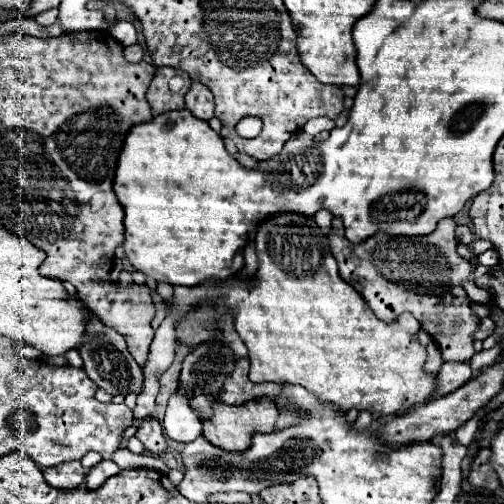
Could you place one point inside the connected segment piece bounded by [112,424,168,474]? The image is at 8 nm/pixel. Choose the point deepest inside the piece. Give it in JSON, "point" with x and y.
{"point":[123,457]}

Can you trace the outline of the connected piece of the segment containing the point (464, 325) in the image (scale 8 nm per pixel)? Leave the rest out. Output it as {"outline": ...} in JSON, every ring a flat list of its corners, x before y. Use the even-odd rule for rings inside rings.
{"outline":[[342,218,332,220,332,228,328,234,330,240,330,250,338,262,338,270,344,282,354,286,366,304,374,310,374,314,384,320,392,322,396,320,402,312,412,312,416,320,420,320,420,326,434,336,434,340,442,348,442,358,444,362,466,362,474,356,472,348,472,334,478,328,478,318,470,310,470,298,458,298,462,290,462,282,468,280,470,274,470,264,456,254,456,236,454,236,456,222,452,218,444,218,438,222,436,230,426,236,390,236,390,234,376,234,354,246,346,236,344,236,344,226]]}

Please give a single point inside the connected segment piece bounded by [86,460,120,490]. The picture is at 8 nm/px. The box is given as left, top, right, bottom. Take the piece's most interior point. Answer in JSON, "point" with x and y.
{"point":[103,470]}

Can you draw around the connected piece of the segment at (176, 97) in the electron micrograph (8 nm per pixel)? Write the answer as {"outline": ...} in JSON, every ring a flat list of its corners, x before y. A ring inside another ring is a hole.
{"outline":[[160,66,156,70,156,74,150,82,148,94,146,94,146,100,152,108,152,112,162,114,162,112,168,112,168,110,182,110,184,108,184,94,188,92,190,84,192,84,192,80,184,70,170,68,170,66],[174,76,180,76,184,80,184,84,178,92,170,90,170,80]]}

